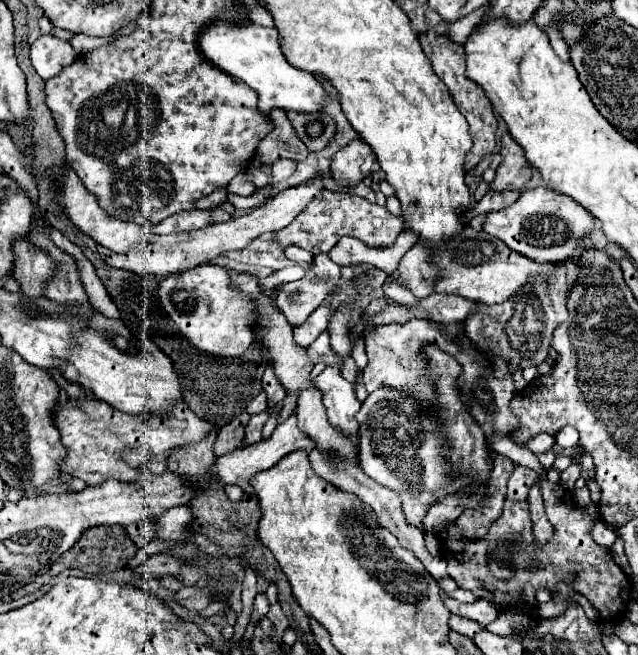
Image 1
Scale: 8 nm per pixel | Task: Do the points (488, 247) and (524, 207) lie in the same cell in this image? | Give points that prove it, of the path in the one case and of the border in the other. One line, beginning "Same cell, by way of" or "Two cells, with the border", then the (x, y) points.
Two cells, with the border (482, 229), (488, 235), (501, 239), (502, 243), (505, 243), (506, 247), (510, 248), (510, 251), (518, 252), (520, 255), (525, 255), (531, 259)

